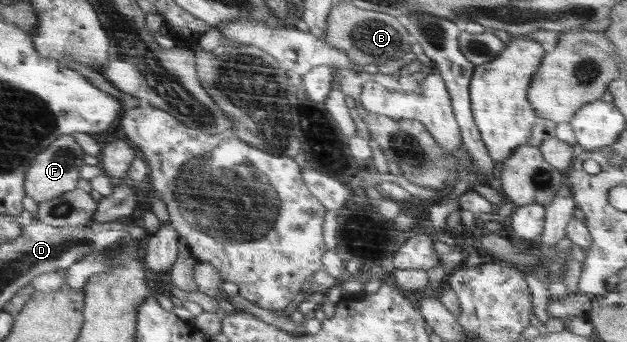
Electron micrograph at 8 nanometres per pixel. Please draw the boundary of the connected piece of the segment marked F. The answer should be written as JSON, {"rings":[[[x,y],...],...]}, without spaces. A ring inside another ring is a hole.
{"rings":[[[71,134],[60,137],[35,157],[34,164],[30,166],[26,176],[27,196],[33,198],[37,204],[41,204],[75,190],[75,184],[79,180],[79,166],[83,166],[81,162],[83,156],[85,156],[83,150],[79,148],[79,144]]]}

